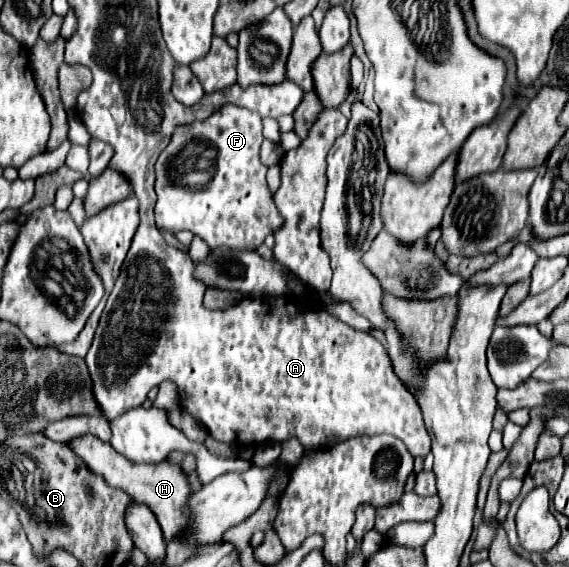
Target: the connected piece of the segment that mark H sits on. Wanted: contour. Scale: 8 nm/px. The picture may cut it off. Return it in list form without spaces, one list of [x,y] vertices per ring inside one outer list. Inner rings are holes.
[[[79,436],[77,440],[71,442],[71,448],[77,452],[77,456],[81,456],[89,468],[95,474],[105,476],[105,480],[109,484],[113,484],[115,488],[123,488],[125,492],[129,492],[139,504],[147,504],[149,510],[157,516],[165,540],[171,542],[173,536],[177,536],[177,532],[181,532],[181,516],[185,514],[185,500],[191,494],[189,482],[187,482],[187,474],[169,462],[161,462],[161,464],[135,464],[131,460],[127,460],[125,456],[119,456],[117,450],[113,450],[113,446],[109,442],[101,442],[97,436]]]

